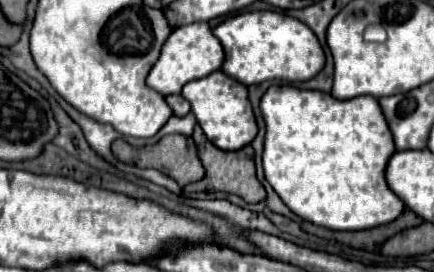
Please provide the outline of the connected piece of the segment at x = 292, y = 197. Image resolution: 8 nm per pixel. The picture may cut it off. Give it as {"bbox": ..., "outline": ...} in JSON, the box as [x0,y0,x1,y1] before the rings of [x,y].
{"bbox":[259,85,405,231],"outline":[[[271,85],[259,107],[267,127],[263,151],[265,179],[301,219],[333,231],[361,231],[391,223],[403,213],[405,203],[385,183],[385,165],[395,153],[395,145],[375,97],[365,95],[339,101],[323,91]]]}

